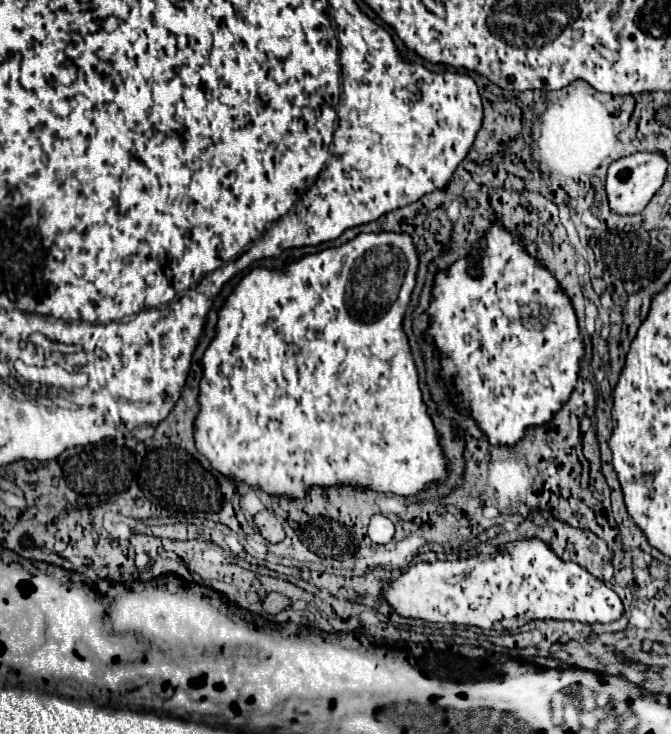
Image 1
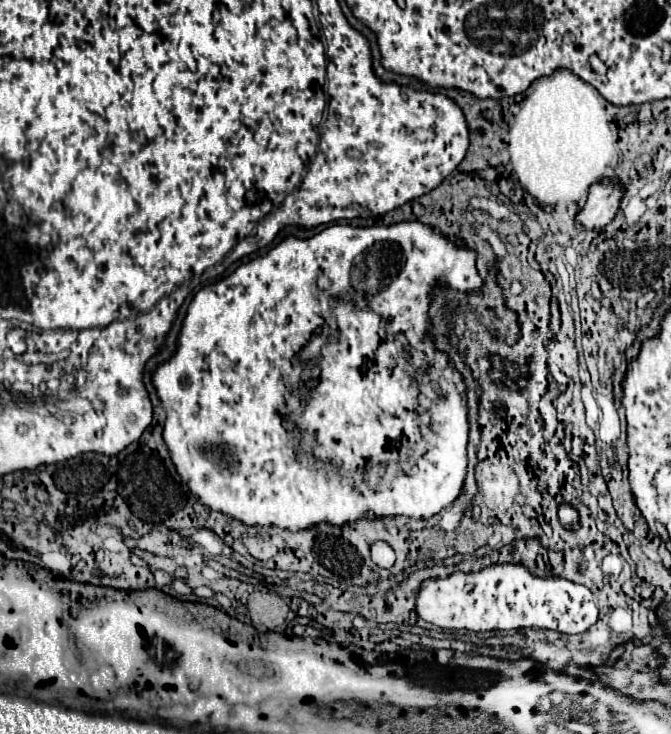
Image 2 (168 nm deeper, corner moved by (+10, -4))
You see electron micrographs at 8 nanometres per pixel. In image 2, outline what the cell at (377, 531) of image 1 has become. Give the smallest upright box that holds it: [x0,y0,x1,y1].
[370,541,394,569]

